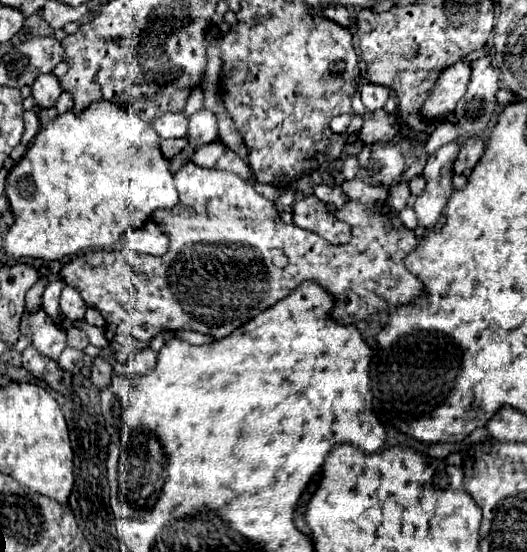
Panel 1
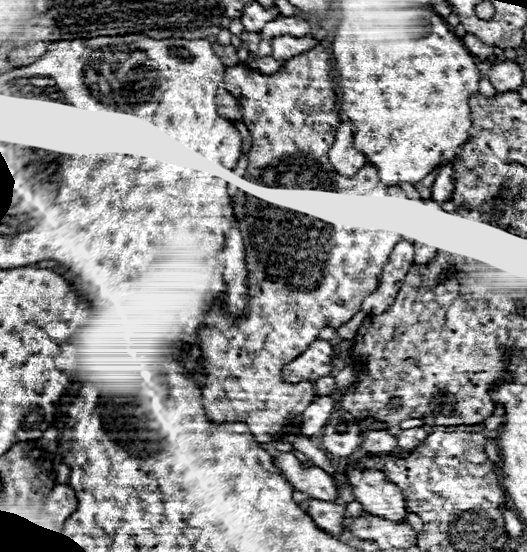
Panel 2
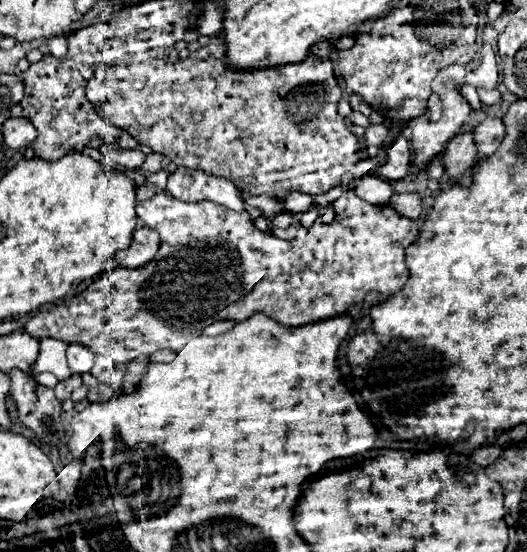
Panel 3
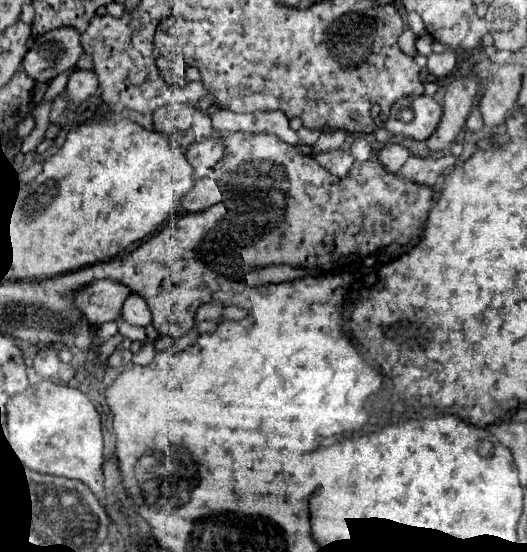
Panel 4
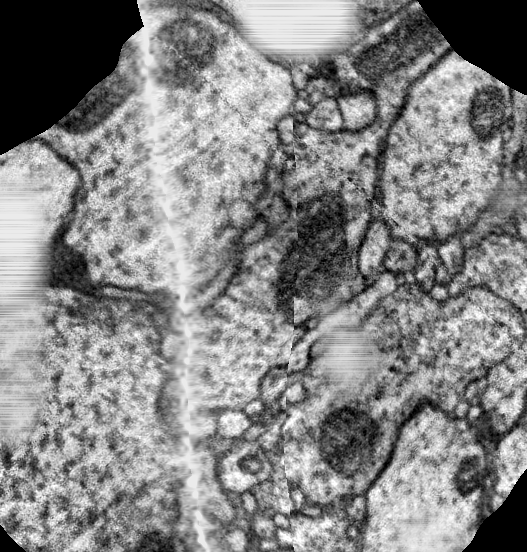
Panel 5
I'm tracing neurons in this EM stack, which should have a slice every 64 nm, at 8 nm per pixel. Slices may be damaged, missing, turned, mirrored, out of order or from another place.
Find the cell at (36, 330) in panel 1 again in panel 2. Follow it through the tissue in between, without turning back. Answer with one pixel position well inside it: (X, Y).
(253, 16)

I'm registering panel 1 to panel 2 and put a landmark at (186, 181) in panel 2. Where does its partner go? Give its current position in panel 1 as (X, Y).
(208, 388)

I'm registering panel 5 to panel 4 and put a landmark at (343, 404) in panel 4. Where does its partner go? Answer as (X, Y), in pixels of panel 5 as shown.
(89, 247)

